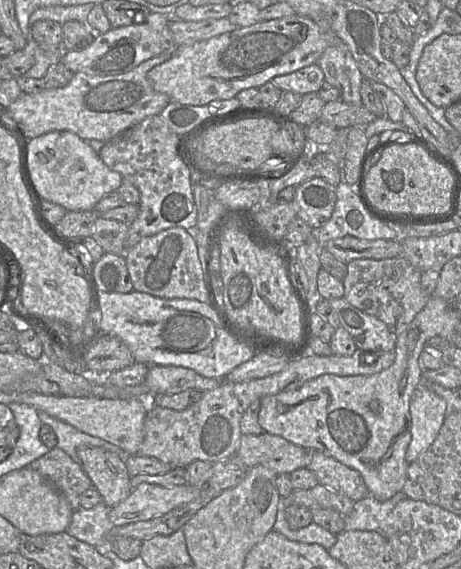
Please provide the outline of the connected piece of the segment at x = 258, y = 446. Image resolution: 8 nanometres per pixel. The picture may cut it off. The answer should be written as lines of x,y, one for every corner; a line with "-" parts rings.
264,432
260,435
242,435
234,456
249,468
264,466
279,475
307,468
311,452
280,436

